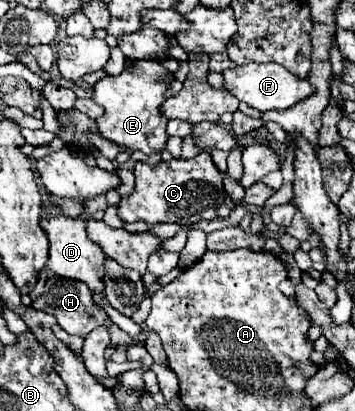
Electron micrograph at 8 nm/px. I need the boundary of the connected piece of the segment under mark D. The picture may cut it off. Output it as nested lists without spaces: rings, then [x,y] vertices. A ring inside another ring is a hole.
[[[106,193],[93,197],[86,202],[86,209],[81,219],[69,219],[65,215],[49,215],[49,217],[43,217],[41,219],[41,229],[45,231],[47,239],[49,239],[49,261],[47,261],[47,267],[59,275],[59,277],[65,277],[65,279],[77,279],[77,281],[83,281],[89,285],[91,291],[103,291],[105,285],[101,285],[101,277],[105,275],[103,271],[103,261],[105,261],[105,253],[103,249],[93,243],[87,233],[85,233],[85,221],[88,215],[94,214],[99,210],[105,210],[107,208]]]

